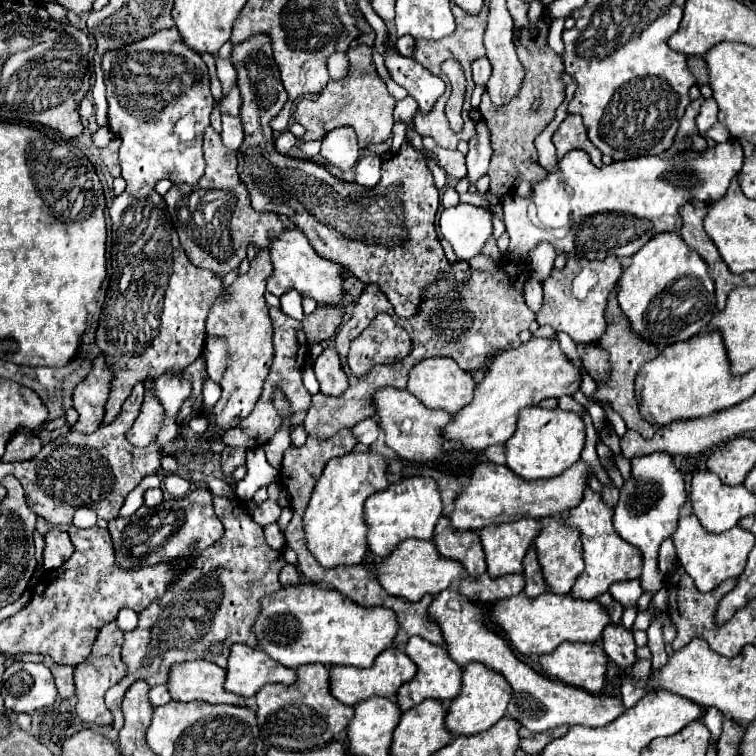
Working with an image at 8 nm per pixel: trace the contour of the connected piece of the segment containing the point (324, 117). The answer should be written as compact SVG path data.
M364 44L348 50L350 56L350 76L342 82L334 82L332 88L324 88L316 100L302 100L294 110L294 120L306 128L302 142L318 140L326 136L336 126L352 126L358 136L360 148L372 142L386 142L392 134L394 118L392 110L396 100L386 90L384 80L378 76L376 66L372 62L373 49Z

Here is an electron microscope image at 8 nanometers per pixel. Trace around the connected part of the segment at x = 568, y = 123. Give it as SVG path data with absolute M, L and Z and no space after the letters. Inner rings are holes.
M568 114L564 118L564 122L558 126L558 130L552 136L552 142L556 146L556 154L558 158L562 158L566 152L574 150L574 148L582 148L590 154L594 166L602 166L602 152L588 140L586 128L582 124L582 116L576 114Z

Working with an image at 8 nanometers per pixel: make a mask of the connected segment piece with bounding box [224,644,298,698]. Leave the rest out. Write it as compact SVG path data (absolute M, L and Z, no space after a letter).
M234 644L230 648L224 684L228 692L250 698L256 696L258 690L266 684L294 684L294 680L298 680L294 670L278 664L276 660L270 660L270 656L266 656L266 652L260 648L250 648L246 644Z

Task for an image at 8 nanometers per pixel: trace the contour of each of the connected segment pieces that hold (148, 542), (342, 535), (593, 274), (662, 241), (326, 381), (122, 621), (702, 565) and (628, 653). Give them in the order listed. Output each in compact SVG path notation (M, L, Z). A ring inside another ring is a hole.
M208 488L194 490L188 498L164 500L156 508L140 506L128 518L114 518L108 524L112 534L116 562L120 568L138 568L146 564L170 562L186 556L194 556L200 550L212 546L222 538L224 526L214 514L212 492Z
M372 450L350 452L326 464L320 480L312 490L312 498L304 514L308 548L324 568L334 568L340 564L360 564L364 560L368 552L368 524L364 518L364 502L368 496L378 490L386 490L388 486L388 462L382 454L376 454Z
M606 256L600 262L588 262L578 258L568 258L564 270L552 270L550 278L544 280L544 302L542 310L536 316L538 324L552 326L554 330L566 332L574 342L598 342L598 336L606 332L606 300L614 290L622 266L616 256Z
M660 232L632 256L630 268L626 268L620 278L618 302L622 312L630 318L632 330L662 348L688 340L708 328L716 306L714 280L704 260L678 232Z
M328 346L314 362L314 374L320 382L320 392L328 396L340 396L348 388L348 378L342 372L340 356L334 346Z
M122 608L122 610L118 612L116 624L118 624L118 628L120 628L122 632L132 632L132 630L136 628L136 624L138 624L138 614L136 614L134 610L130 610L130 608Z
M694 514L680 518L678 528L672 534L672 538L674 538L678 562L692 576L692 580L700 592L710 592L722 580L726 580L730 576L740 576L742 568L746 566L746 556L750 554L750 548L754 546L752 532L746 532L744 528L734 526L732 530L726 530L722 534L710 534L708 530L704 530L704 526L700 524L700 520Z
M610 624L606 626L602 634L602 646L608 658L620 668L628 670L636 664L636 644L632 632L628 632L622 624Z

